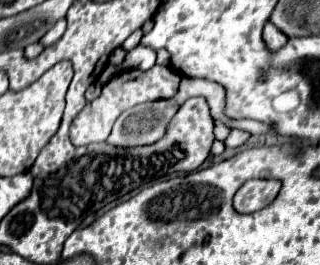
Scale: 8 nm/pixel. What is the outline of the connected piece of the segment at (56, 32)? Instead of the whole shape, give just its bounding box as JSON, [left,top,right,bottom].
[41,18,67,46]

